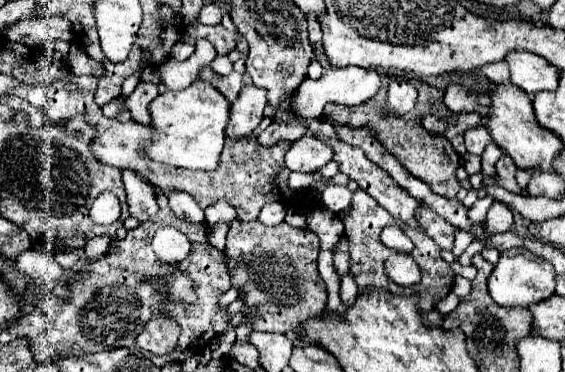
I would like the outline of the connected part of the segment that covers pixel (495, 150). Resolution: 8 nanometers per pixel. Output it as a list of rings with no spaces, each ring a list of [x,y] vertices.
[[[493,142],[487,144],[485,152],[481,154],[483,158],[483,174],[487,174],[487,178],[495,178],[497,172],[495,172],[495,162],[499,160],[499,156],[503,154],[503,150],[499,146],[495,146]]]

